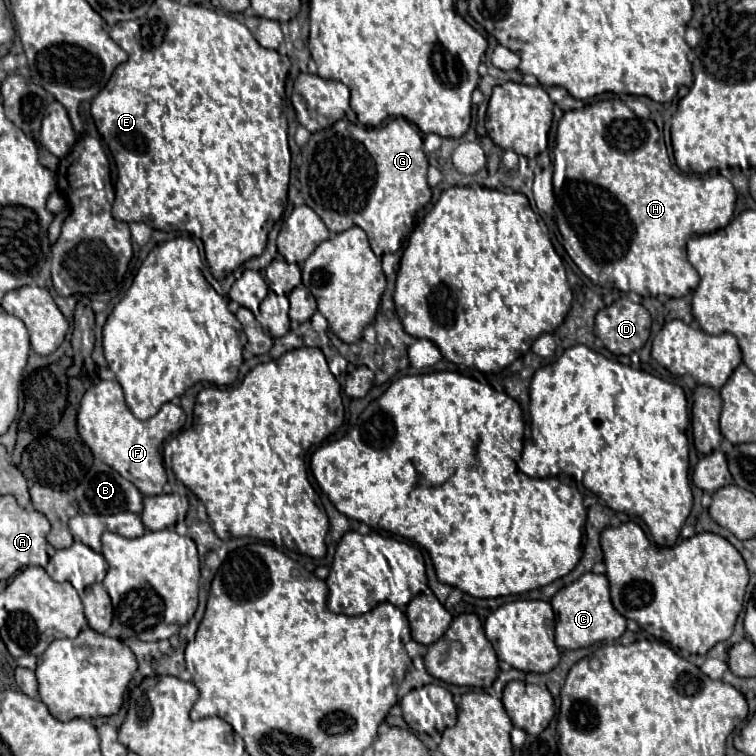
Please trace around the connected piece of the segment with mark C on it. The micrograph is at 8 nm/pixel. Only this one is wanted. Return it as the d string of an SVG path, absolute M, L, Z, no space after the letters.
M585 572L573 584L561 588L551 600L553 612L557 616L555 644L565 650L577 650L603 640L617 640L625 632L627 620L613 608L609 598L609 582L603 574Z

